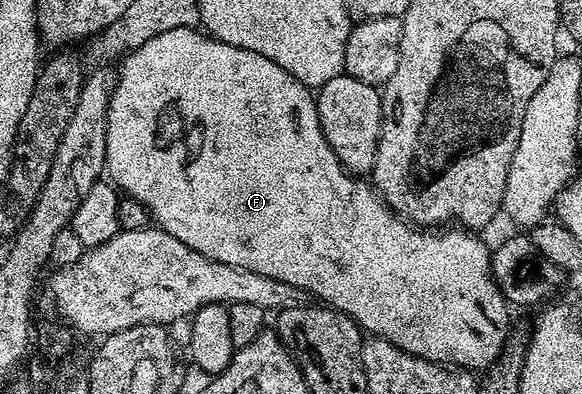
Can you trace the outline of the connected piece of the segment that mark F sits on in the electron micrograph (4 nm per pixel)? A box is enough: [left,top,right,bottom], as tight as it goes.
[104,27,512,373]

